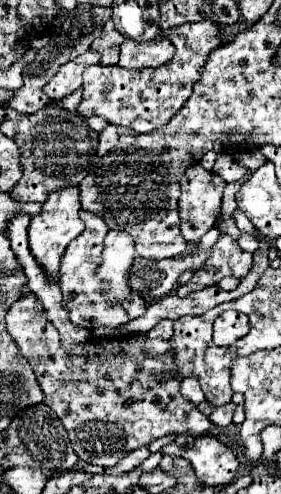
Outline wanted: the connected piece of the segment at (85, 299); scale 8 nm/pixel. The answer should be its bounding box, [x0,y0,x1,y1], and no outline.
[60,211,146,329]

